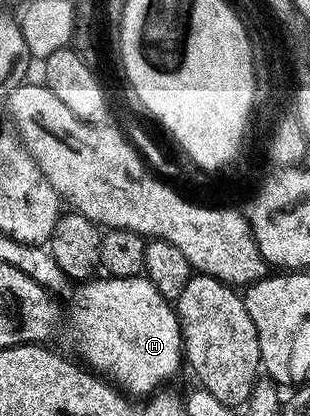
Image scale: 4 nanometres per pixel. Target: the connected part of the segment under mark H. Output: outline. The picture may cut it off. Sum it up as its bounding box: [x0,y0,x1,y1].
[72,277,185,397]

